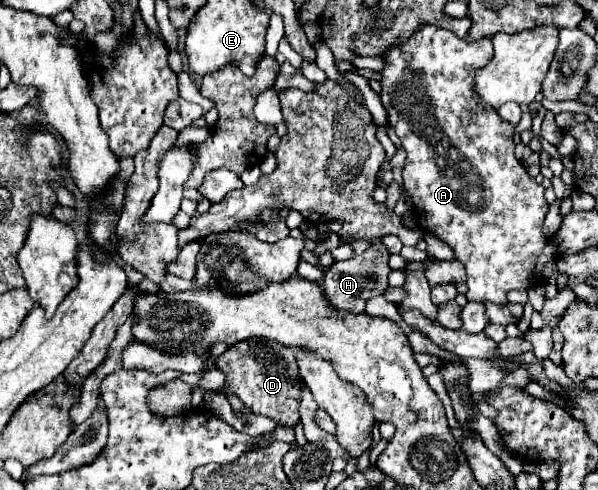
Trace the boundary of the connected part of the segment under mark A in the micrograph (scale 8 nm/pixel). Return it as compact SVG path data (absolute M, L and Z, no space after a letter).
M421 25L421 27L403 43L403 45L393 45L393 47L389 47L387 51L383 51L383 55L379 55L379 57L383 57L383 61L385 61L385 67L381 69L381 87L383 87L383 89L381 89L381 101L383 101L383 107L387 109L389 123L391 123L391 127L393 127L393 131L397 133L397 137L401 139L403 149L405 149L405 153L407 153L405 169L403 169L403 183L405 183L405 189L411 193L413 207L415 207L415 217L417 217L421 229L427 229L429 233L433 233L435 237L439 237L439 239L443 239L447 245L451 245L453 251L455 251L455 257L465 265L465 271L467 271L467 287L469 287L469 289L467 289L467 299L469 299L469 301L493 301L493 303L499 303L499 305L507 305L507 293L509 293L511 289L529 289L529 287L535 287L535 285L545 283L545 281L543 281L543 267L545 267L547 263L551 263L551 261L557 261L557 255L559 255L559 237L557 237L557 235L555 235L555 237L545 237L545 235L543 235L543 221L545 221L545 215L547 215L547 211L549 211L549 203L545 201L545 189L543 189L543 185L537 185L537 183L527 175L527 169L523 167L523 163L517 161L515 151L513 151L513 149L515 149L515 143L513 143L513 125L507 123L507 121L503 121L503 119L499 117L499 113L497 113L493 107L481 105L481 101L475 101L475 97L473 97L473 73L493 57L491 39L489 39L489 37L483 37L483 39L477 39L477 41L465 41L465 39L461 39L461 37L457 37L457 35L453 35L453 33L449 33L447 29L433 27L433 25Z

